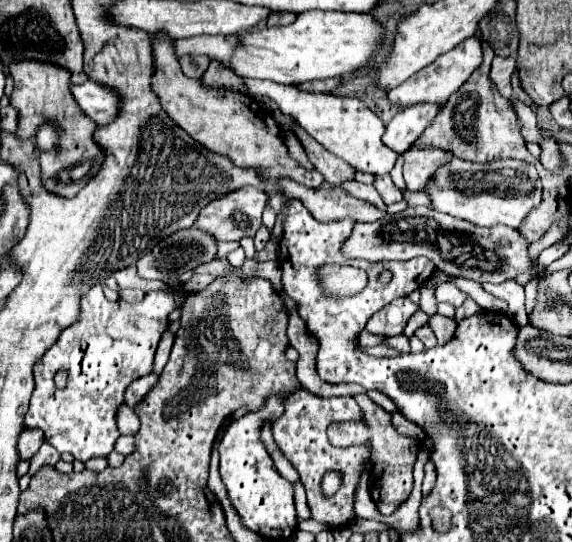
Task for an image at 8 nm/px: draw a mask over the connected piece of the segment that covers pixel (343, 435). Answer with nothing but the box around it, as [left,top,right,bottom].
[328,393,421,515]

